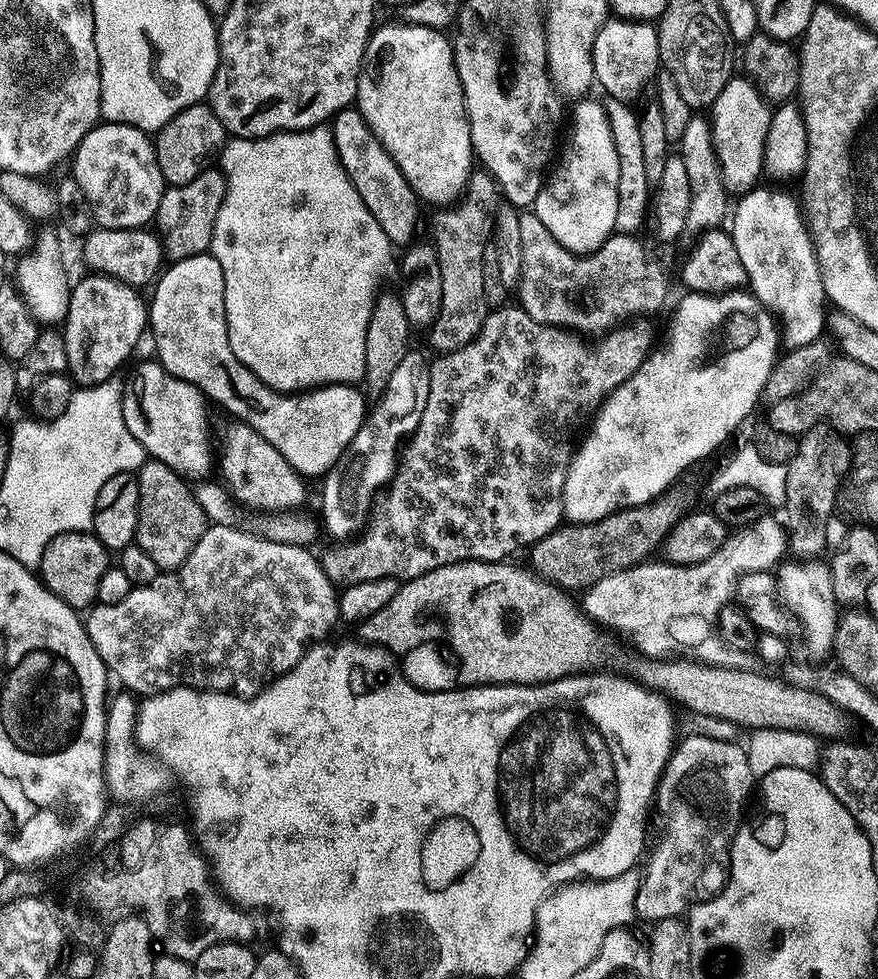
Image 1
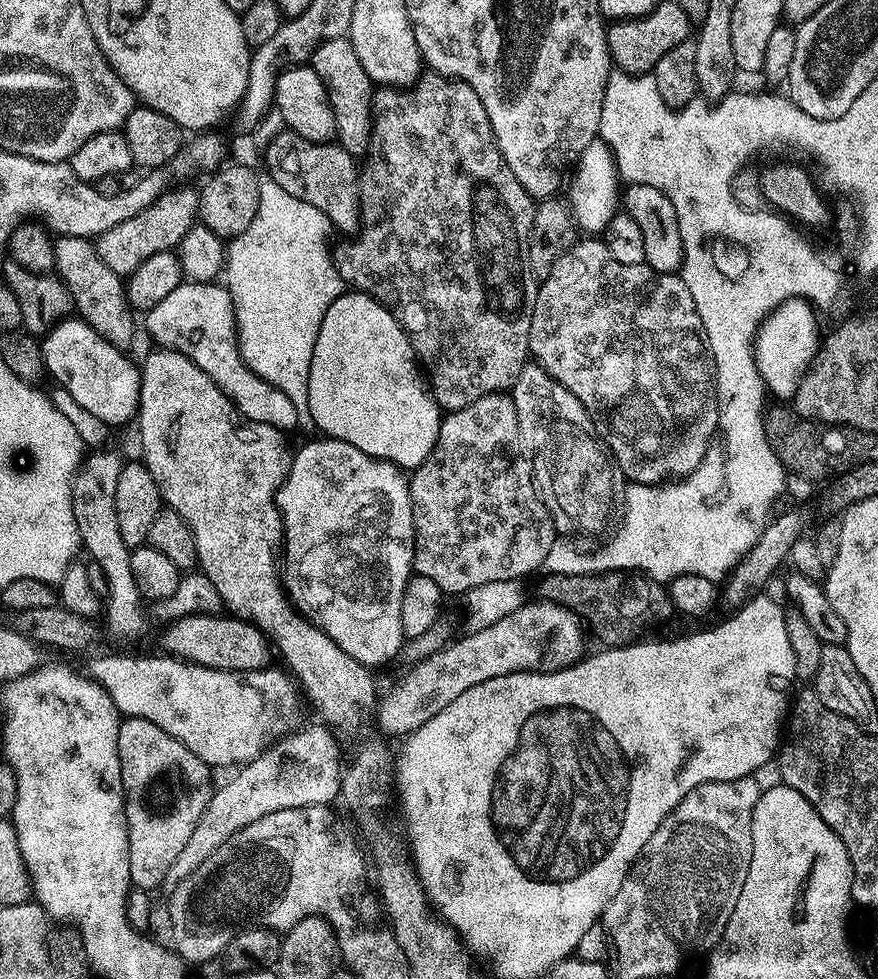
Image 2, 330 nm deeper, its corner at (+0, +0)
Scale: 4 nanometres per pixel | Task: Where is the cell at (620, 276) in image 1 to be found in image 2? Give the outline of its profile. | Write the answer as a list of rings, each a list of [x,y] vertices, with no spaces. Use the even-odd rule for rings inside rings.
[[[581,239],[573,244],[570,250],[563,252],[554,262],[554,266],[539,281],[534,314],[530,322],[528,350],[534,357],[535,363],[545,368],[562,386],[566,386],[566,390],[573,392],[578,402],[582,402],[584,409],[594,417],[597,436],[607,444],[621,473],[629,481],[659,485],[668,477],[680,478],[687,475],[700,464],[716,428],[716,401],[713,389],[710,387],[714,380],[714,369],[706,351],[702,318],[698,318],[694,298],[690,298],[690,290],[686,290],[686,282],[679,275],[671,272],[656,272],[645,263],[618,262],[618,258],[614,258],[604,245],[603,239]]]

